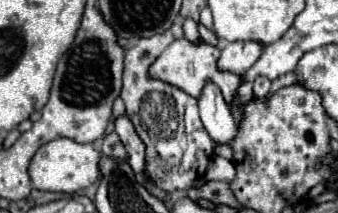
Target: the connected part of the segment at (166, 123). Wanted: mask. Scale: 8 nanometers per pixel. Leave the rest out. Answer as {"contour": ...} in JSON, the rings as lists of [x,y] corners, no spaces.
{"contour":[[[174,24],[170,30],[158,36],[138,40],[136,46],[126,52],[120,92],[126,102],[126,116],[132,120],[136,134],[146,144],[144,176],[166,192],[190,188],[196,180],[204,176],[208,162],[214,158],[214,142],[202,126],[196,98],[166,82],[150,80],[146,74],[148,66],[160,56],[160,52],[178,38],[182,38],[182,28]]]}

